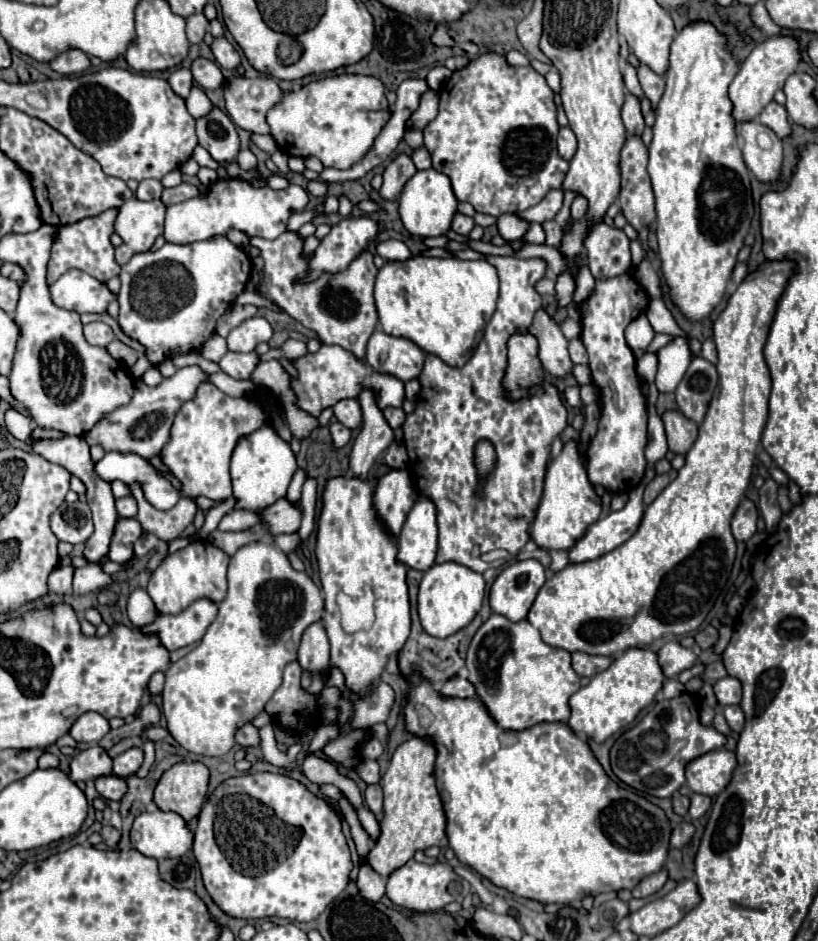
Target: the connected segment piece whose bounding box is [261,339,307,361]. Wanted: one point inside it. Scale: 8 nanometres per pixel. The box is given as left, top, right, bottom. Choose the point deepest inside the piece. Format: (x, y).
(289, 351)

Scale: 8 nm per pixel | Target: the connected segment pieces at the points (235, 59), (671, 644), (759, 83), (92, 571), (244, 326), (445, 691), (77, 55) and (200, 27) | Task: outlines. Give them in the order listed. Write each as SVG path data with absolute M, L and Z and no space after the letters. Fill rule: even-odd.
M221 37L221 39L215 39L213 45L211 45L211 51L215 55L215 61L223 67L223 69L229 69L229 71L235 71L239 67L239 53L233 49L233 45Z
M667 641L657 651L657 661L659 661L665 677L675 677L681 671L693 667L697 663L697 655L691 649L681 647L677 641Z
M781 35L781 37L769 37L765 43L757 45L751 55L745 59L745 63L739 67L735 79L729 85L729 99L733 103L733 119L735 121L753 121L761 109L773 101L773 95L777 89L783 87L785 79L797 69L801 61L799 45L793 37Z
M89 563L87 571L75 569L75 573L73 573L73 591L77 595L101 591L99 585L103 585L103 583L111 583L111 575L103 573L101 565L97 565L97 563Z
M251 317L245 323L241 323L239 327L235 327L229 337L229 351L239 351L239 353L249 353L253 351L259 343L269 341L273 335L273 329L269 325L267 319L261 317Z
M451 677L449 681L445 681L445 685L439 687L441 697L459 697L459 699L473 699L475 695L475 687L461 677Z
M73 49L73 51L67 51L63 55L59 55L57 59L51 61L51 69L61 73L61 75L75 75L75 73L83 73L87 67L89 67L89 57L79 51L79 49Z
M191 15L187 19L187 39L191 43L201 43L203 35L207 31L207 25L209 25L209 21L205 19L205 15Z

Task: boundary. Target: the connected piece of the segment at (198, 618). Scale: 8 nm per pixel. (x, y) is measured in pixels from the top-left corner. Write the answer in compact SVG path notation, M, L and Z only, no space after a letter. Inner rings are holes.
M197 599L177 615L159 613L151 625L143 627L143 631L159 635L161 643L169 651L175 651L199 641L213 623L213 617L217 617L217 605L209 599Z

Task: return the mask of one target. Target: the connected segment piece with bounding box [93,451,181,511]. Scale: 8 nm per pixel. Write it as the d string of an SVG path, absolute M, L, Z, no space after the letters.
M107 451L105 457L93 463L95 473L107 481L123 481L125 485L139 483L145 499L161 511L171 509L179 501L179 491L171 485L169 479L159 475L159 471L137 453L117 453Z

